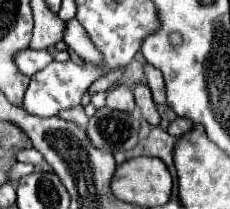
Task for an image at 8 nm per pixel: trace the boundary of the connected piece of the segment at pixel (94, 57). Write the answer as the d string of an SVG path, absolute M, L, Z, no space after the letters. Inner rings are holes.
M76 19L68 21L66 25L66 33L64 33L64 41L68 43L68 47L86 63L102 69L102 53L98 53L98 47L90 41L86 29L82 29L82 25L78 25Z

